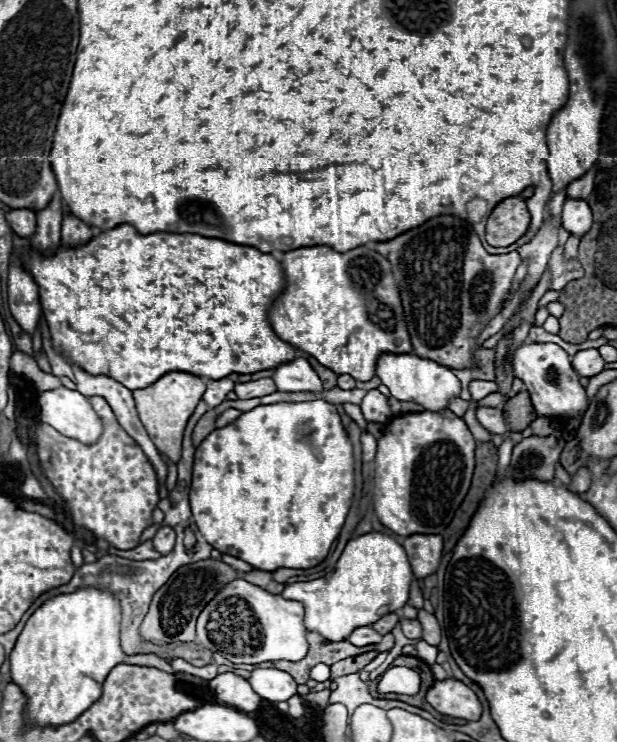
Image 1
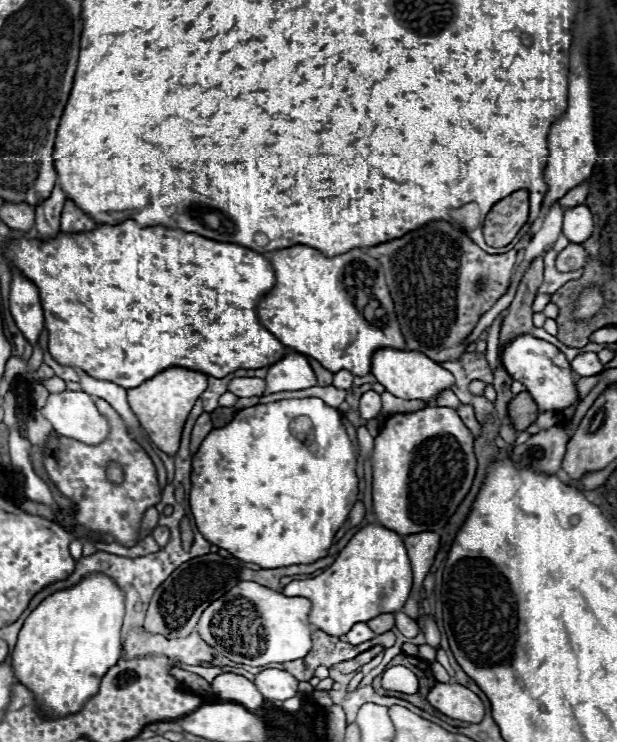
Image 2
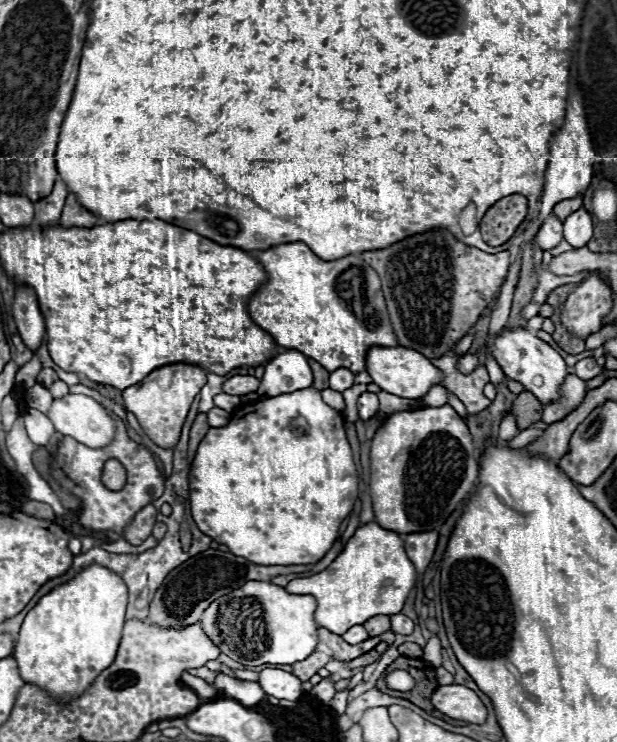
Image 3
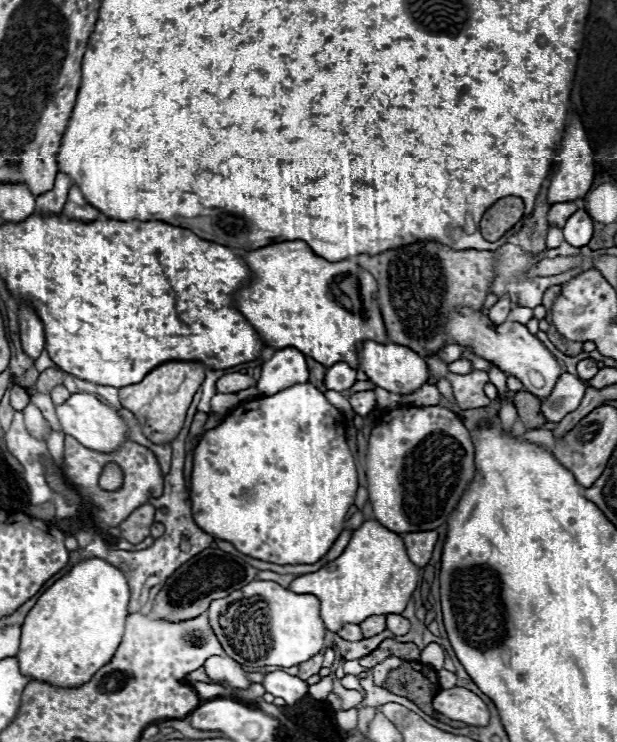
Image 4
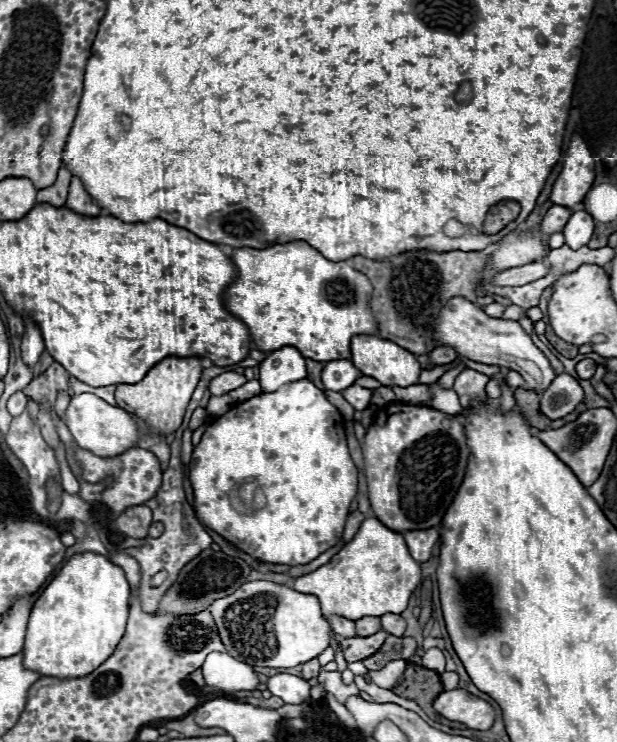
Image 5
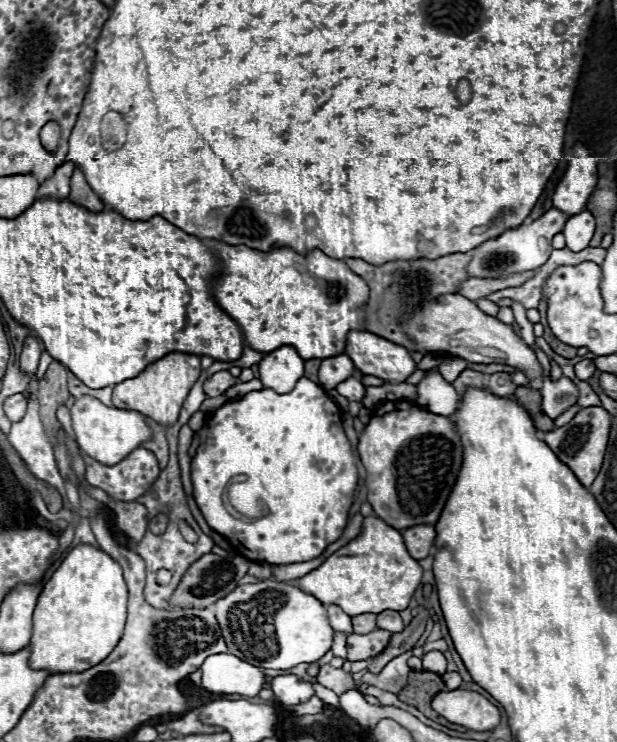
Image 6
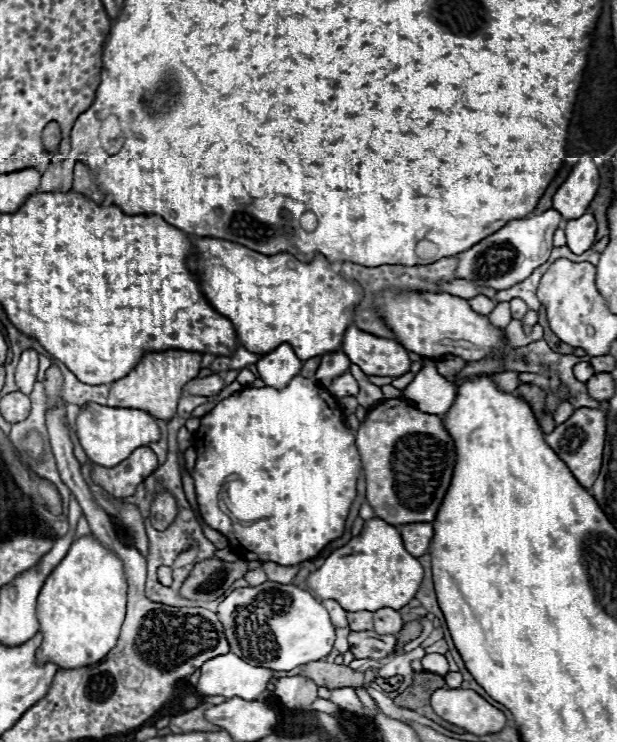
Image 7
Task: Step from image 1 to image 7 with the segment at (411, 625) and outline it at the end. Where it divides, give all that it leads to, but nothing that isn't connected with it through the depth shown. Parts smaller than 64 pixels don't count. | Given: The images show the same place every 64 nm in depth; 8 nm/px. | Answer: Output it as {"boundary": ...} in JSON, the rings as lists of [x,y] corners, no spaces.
{"boundary":[[[382,608],[374,612],[374,630],[378,634],[398,634],[402,630],[404,622],[400,618],[400,612],[392,608]]]}

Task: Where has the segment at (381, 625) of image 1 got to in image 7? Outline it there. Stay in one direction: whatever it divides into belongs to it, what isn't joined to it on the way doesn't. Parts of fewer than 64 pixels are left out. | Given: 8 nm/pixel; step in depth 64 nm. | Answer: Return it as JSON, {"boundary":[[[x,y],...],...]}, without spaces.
{"boundary":[[[348,612],[346,618],[348,618],[350,630],[362,632],[362,630],[372,630],[372,628],[374,628],[374,624],[372,624],[372,614],[370,614],[370,612]]]}

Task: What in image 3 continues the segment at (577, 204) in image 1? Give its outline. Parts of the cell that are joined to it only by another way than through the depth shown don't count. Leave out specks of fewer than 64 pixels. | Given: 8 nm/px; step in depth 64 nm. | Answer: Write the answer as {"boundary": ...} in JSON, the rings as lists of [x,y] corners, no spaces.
{"boundary":[[[580,208],[564,220],[564,240],[574,248],[580,248],[586,246],[590,238],[592,238],[592,216],[588,214],[588,210]]]}

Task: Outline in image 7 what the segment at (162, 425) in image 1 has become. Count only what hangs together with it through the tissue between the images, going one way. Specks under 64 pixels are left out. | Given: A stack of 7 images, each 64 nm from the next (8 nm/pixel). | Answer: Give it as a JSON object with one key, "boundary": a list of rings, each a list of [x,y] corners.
{"boundary":[[[186,350],[148,352],[140,358],[140,362],[124,378],[114,380],[110,384],[108,406],[146,410],[154,418],[168,420],[176,414],[176,404],[180,400],[180,392],[182,392],[184,384],[198,376],[200,360],[202,360],[200,352],[186,352]]]}

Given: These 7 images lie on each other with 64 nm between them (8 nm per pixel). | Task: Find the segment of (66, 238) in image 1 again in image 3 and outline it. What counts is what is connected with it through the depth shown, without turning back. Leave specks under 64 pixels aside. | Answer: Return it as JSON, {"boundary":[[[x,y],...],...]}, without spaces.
{"boundary":[[[70,192],[62,210],[62,218],[60,218],[62,226],[80,226],[80,228],[90,228],[98,224],[98,216],[94,216],[92,212],[88,212],[78,200],[76,196]]]}

